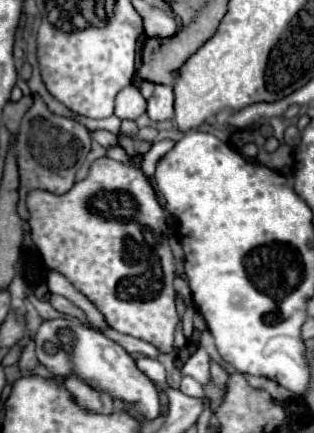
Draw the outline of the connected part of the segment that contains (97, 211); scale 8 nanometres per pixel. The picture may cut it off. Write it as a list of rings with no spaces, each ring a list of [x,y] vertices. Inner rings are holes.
[[[98,158],[90,164],[90,172],[82,182],[76,182],[64,196],[32,190],[26,198],[30,212],[30,236],[50,270],[64,274],[96,308],[104,314],[106,322],[128,336],[140,338],[156,346],[162,354],[174,350],[174,328],[180,322],[176,310],[176,292],[172,290],[172,252],[168,244],[168,224],[156,192],[138,166]]]

